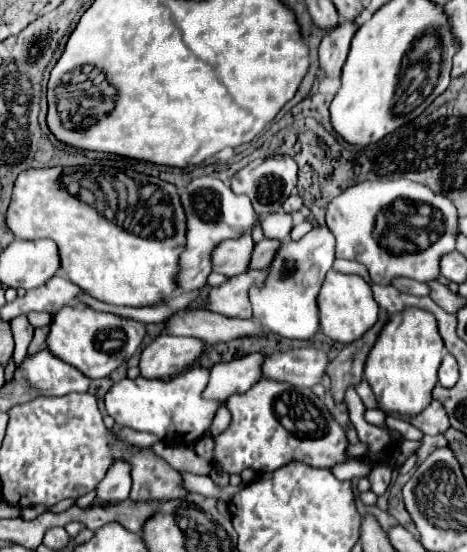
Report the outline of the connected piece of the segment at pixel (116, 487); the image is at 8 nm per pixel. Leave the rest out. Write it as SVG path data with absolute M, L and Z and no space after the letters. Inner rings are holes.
M115 462L103 482L97 486L97 496L101 500L125 500L129 498L131 490L131 464L129 462Z

